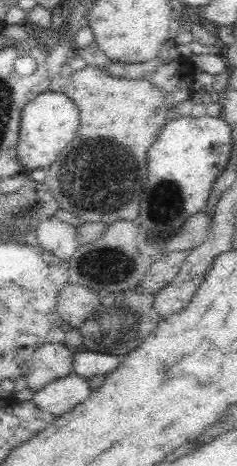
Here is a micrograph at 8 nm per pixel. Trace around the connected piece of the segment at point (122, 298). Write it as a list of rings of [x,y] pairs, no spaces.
[[[137,287],[117,292],[113,306],[100,304],[88,320],[78,326],[83,335],[81,349],[113,356],[127,355],[157,328],[160,316],[154,305],[155,294],[141,294]]]

